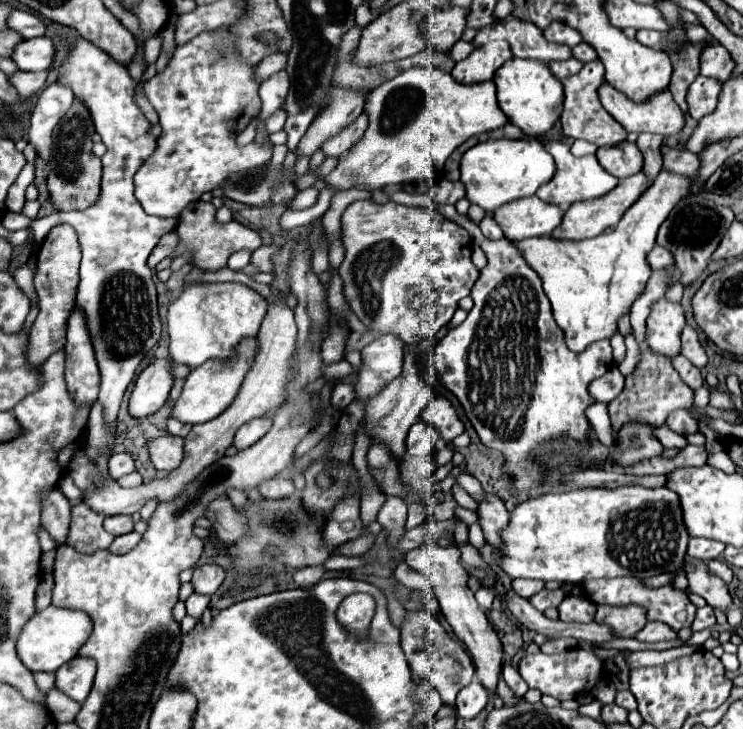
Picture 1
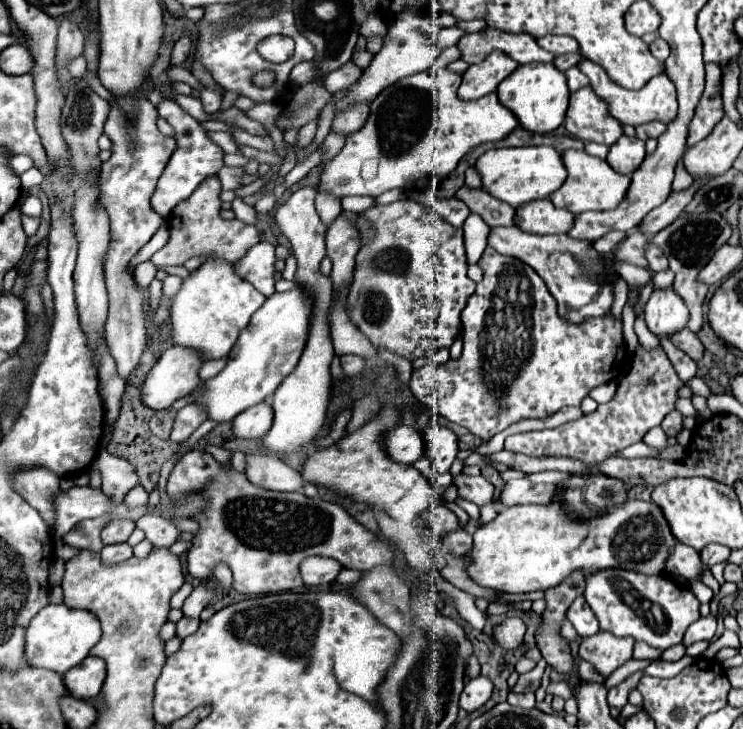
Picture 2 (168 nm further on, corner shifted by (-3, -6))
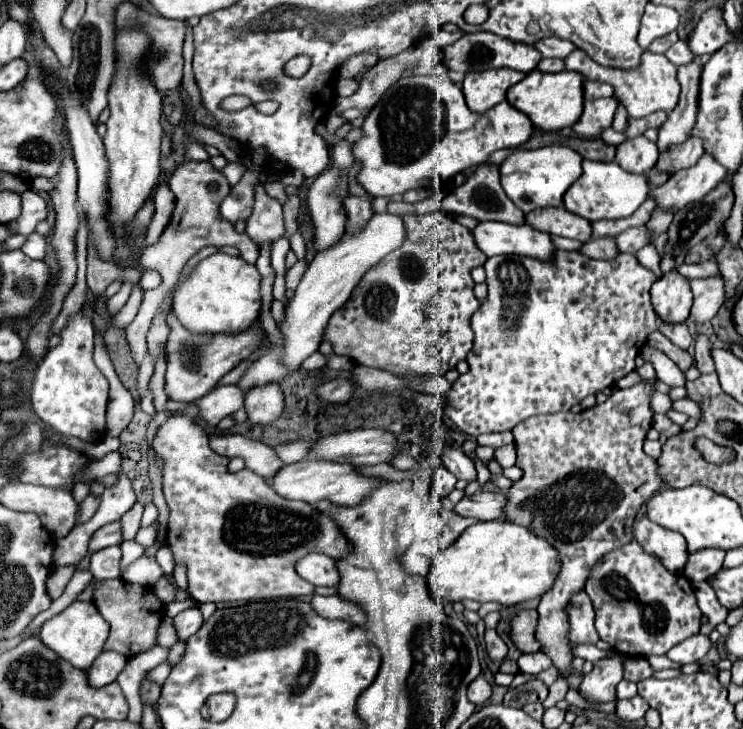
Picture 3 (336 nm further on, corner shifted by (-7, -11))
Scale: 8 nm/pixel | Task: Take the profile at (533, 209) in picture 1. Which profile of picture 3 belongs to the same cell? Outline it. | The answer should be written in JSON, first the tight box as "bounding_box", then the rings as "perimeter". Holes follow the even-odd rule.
{"bounding_box":[525,206,591,242],"perimeter":[[[563,206],[533,210],[525,216],[525,224],[553,236],[573,238],[581,242],[587,242],[591,234],[591,222],[583,220],[581,216],[575,216],[573,212],[567,212],[567,208]]]}

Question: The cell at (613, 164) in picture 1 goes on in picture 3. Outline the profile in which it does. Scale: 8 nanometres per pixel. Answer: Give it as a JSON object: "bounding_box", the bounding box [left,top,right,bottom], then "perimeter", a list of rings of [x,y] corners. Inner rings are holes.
{"bounding_box":[615,136,659,174],"perimeter":[[[645,136],[625,140],[617,146],[617,158],[615,162],[625,170],[633,174],[645,174],[649,168],[655,166],[659,160],[657,144],[649,142]]]}

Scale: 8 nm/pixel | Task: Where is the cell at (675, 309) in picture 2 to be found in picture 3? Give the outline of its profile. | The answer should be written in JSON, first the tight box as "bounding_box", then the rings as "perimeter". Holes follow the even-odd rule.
{"bounding_box":[651,272,693,324],"perimeter":[[[677,272],[663,274],[651,286],[651,302],[665,324],[683,324],[689,318],[693,294],[689,282]]]}

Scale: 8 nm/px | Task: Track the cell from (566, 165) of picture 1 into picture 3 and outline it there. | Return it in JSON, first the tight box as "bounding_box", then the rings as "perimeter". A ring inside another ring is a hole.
{"bounding_box":[565,162,649,222],"perimeter":[[[583,162],[583,174],[565,192],[565,208],[589,222],[601,218],[627,218],[631,216],[647,198],[649,184],[643,174],[623,172],[615,162]]]}

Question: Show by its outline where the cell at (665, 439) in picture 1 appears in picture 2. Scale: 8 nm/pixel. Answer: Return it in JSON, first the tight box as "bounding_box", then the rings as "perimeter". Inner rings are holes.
{"bounding_box":[643,427,667,449],"perimeter":[[[661,427],[651,429],[651,431],[645,435],[643,441],[645,441],[647,445],[651,445],[651,447],[657,447],[657,449],[665,449],[665,447],[667,447],[667,435],[665,435],[665,431],[663,431]]]}

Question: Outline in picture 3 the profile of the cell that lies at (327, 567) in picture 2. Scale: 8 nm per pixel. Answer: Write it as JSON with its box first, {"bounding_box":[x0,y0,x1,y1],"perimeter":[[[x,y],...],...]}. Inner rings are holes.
{"bounding_box":[297,554,341,586],"perimeter":[[[309,554],[297,562],[297,574],[313,586],[337,586],[341,576],[335,560],[325,554]]]}

